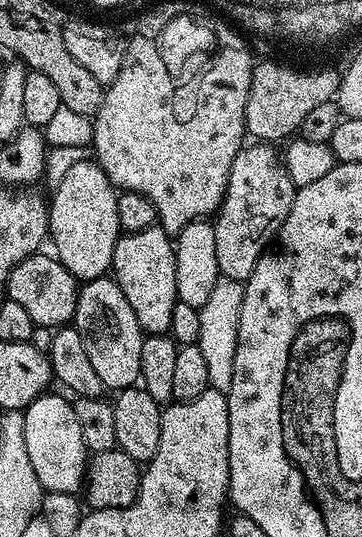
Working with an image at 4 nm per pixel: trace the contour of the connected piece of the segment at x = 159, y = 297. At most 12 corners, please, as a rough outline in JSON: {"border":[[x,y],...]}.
{"border":[[160,225],[119,234],[118,283],[146,335],[172,325],[174,239]]}

